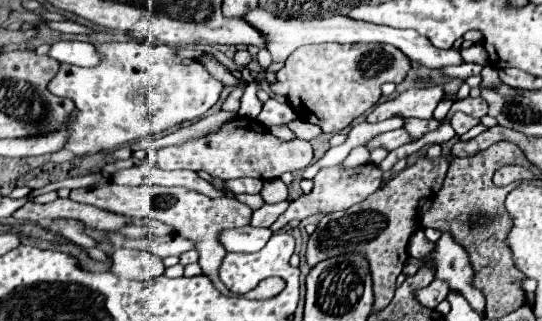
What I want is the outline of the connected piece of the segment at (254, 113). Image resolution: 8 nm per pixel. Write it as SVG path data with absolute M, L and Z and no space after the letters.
M246 66L241 71L242 78L246 80L247 86L245 86L245 94L243 94L243 100L241 100L241 108L239 108L239 114L241 116L251 116L251 118L257 118L259 112L261 112L261 102L257 98L257 84L251 76L251 71Z

